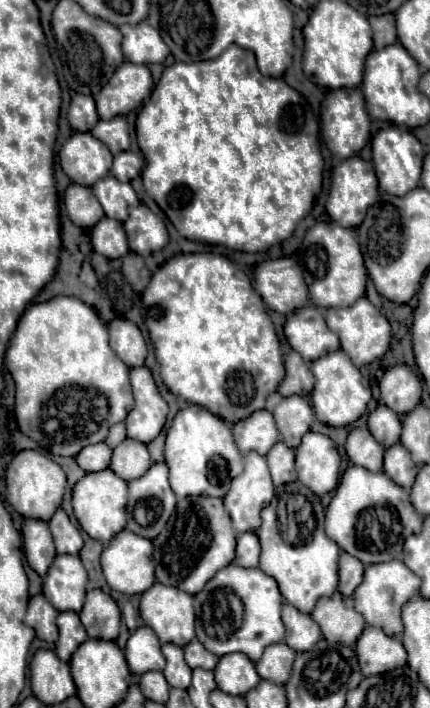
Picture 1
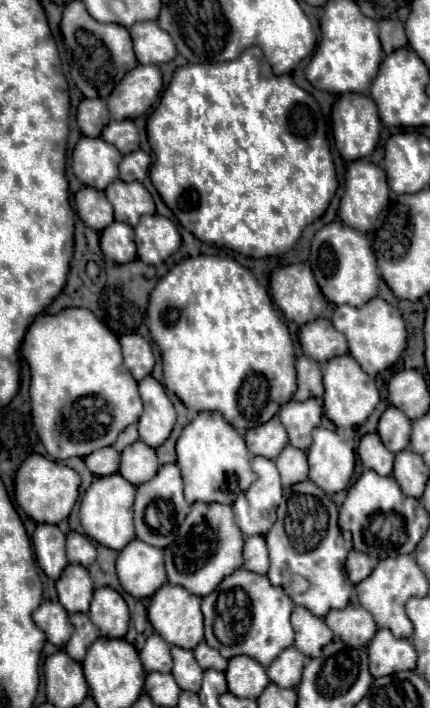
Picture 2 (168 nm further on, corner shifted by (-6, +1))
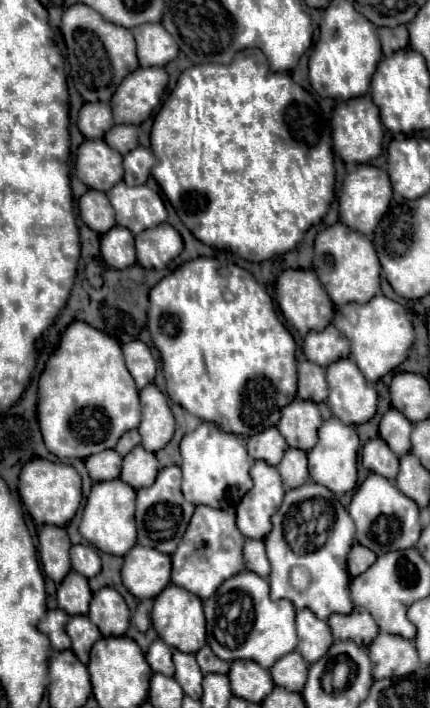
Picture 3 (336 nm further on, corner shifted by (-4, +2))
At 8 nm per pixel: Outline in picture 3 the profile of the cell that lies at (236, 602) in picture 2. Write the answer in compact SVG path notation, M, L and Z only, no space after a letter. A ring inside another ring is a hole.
M242 570L226 580L216 594L204 602L204 612L208 646L226 662L254 660L262 668L272 668L278 658L292 652L298 644L294 604L290 604L290 600L272 600L268 580L250 570Z

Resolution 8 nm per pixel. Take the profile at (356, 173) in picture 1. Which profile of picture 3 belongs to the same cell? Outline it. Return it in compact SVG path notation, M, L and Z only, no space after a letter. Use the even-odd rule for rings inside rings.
M362 164L354 172L346 174L346 178L342 182L342 190L340 190L340 198L338 198L338 202L340 202L340 222L354 228L356 232L370 236L376 230L384 212L388 210L390 198L392 198L392 186L390 186L388 174L380 168L376 168L376 166Z

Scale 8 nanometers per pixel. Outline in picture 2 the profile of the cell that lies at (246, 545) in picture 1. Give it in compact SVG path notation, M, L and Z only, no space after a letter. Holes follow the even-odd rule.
M262 535L248 537L244 545L244 567L252 569L254 573L268 571L268 549Z

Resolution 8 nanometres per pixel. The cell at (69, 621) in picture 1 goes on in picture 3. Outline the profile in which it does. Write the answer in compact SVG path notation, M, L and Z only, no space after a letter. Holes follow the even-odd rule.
M72 616L66 626L66 632L72 638L72 652L82 664L88 664L90 648L102 636L98 628L88 620L88 616Z

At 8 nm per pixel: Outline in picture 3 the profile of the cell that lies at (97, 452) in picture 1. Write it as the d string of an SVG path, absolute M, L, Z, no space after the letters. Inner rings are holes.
M106 450L98 452L98 456L86 458L86 468L88 474L94 482L104 482L104 480L114 480L120 476L122 470L122 456L118 456L116 450Z

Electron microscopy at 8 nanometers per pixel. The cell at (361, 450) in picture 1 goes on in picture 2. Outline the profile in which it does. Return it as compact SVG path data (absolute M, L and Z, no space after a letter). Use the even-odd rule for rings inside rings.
M366 433L360 439L358 455L360 455L360 461L362 461L364 467L374 469L380 475L390 475L392 473L394 453L384 447L384 443L378 437L378 433Z

